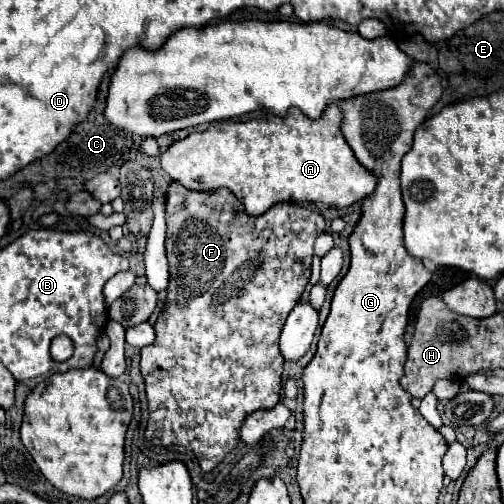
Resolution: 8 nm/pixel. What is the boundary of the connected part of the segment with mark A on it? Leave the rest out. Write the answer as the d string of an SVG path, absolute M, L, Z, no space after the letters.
M330 103L324 109L320 119L308 119L300 109L290 109L286 117L266 115L260 119L252 119L246 123L240 121L218 121L212 123L206 131L190 133L186 139L170 145L162 155L162 169L186 189L192 191L214 191L220 187L230 189L246 207L248 215L262 215L272 203L280 201L310 201L324 203L334 209L344 209L366 195L370 195L376 187L376 177L360 167L352 149L340 133L340 107Z

